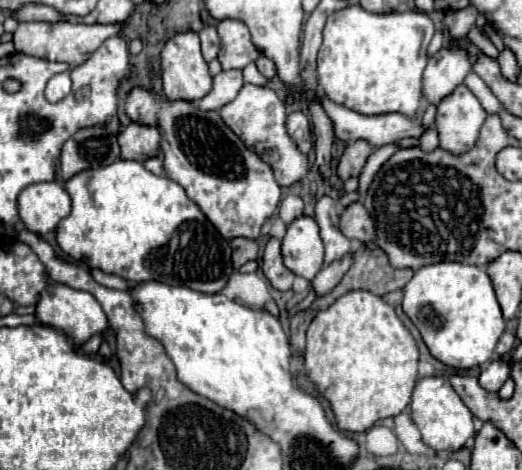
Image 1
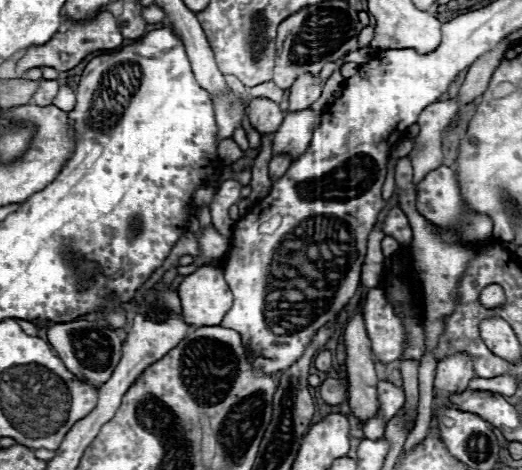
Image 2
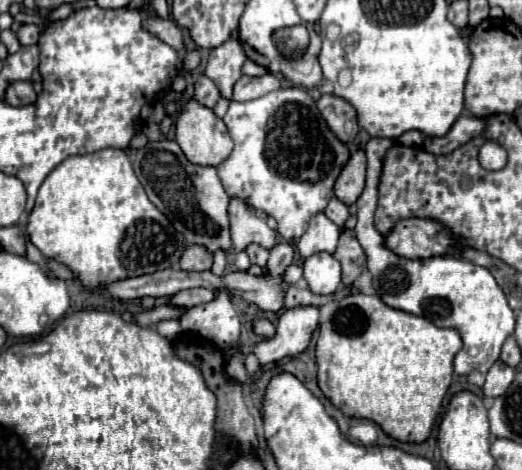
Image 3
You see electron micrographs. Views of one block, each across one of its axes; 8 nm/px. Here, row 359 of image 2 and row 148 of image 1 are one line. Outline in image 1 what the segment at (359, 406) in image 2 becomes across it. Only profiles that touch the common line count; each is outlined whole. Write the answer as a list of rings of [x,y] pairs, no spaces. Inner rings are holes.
[[[356,140],[356,142],[350,142],[338,162],[338,176],[342,180],[348,180],[348,178],[354,178],[360,174],[360,170],[364,168],[368,156],[372,152],[372,146],[366,142],[366,140]]]

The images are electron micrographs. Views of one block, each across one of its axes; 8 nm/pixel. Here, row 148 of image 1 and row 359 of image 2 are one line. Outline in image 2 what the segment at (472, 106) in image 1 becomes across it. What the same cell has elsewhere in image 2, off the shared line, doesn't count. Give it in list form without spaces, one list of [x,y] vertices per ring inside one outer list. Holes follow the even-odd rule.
[[[454,354],[438,362],[438,372],[434,380],[434,394],[438,400],[436,408],[452,408],[450,394],[464,392],[468,382],[474,378],[472,360],[466,354]]]

